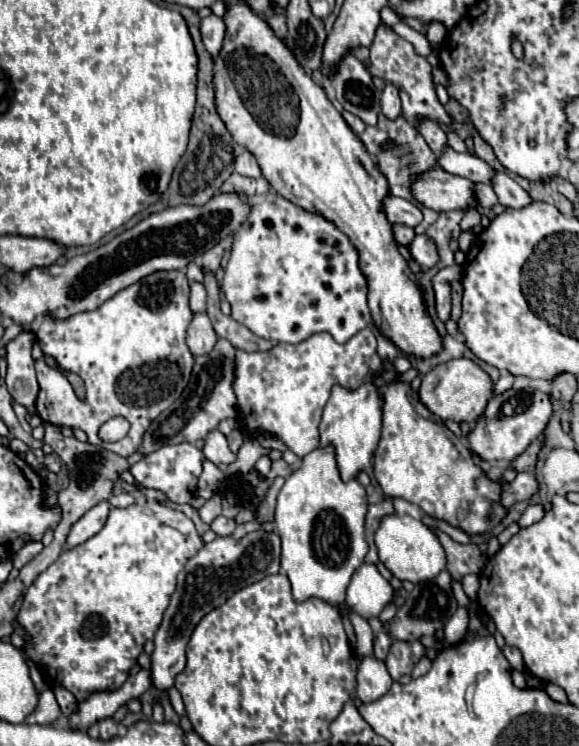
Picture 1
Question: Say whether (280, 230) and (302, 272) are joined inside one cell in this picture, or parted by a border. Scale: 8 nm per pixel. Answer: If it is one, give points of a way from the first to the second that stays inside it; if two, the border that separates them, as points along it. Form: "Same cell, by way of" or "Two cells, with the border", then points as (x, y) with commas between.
Same cell, by way of (303, 262)

